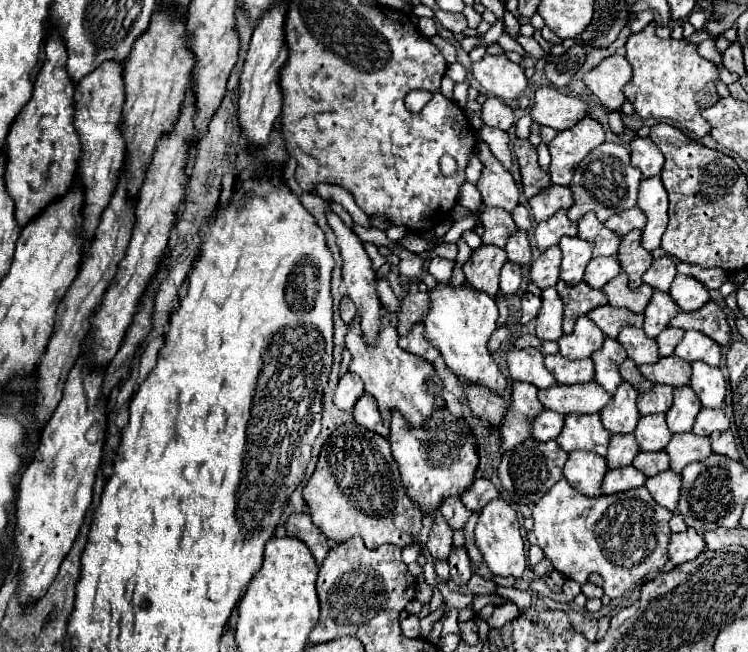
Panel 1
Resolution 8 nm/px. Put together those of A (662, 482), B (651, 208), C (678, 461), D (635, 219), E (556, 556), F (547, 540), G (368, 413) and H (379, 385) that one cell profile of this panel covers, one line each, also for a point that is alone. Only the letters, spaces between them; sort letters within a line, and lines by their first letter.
A
B
C
D
E F
G
H

